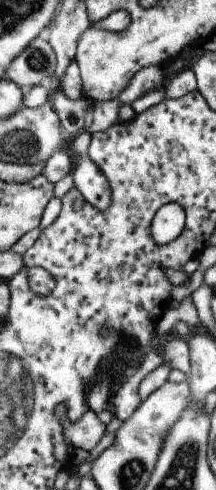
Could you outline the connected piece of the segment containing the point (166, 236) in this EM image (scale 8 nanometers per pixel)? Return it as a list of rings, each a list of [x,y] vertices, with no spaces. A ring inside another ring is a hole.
[[[165,204],[157,210],[151,222],[151,238],[155,246],[173,242],[185,228],[185,212],[179,204]]]

